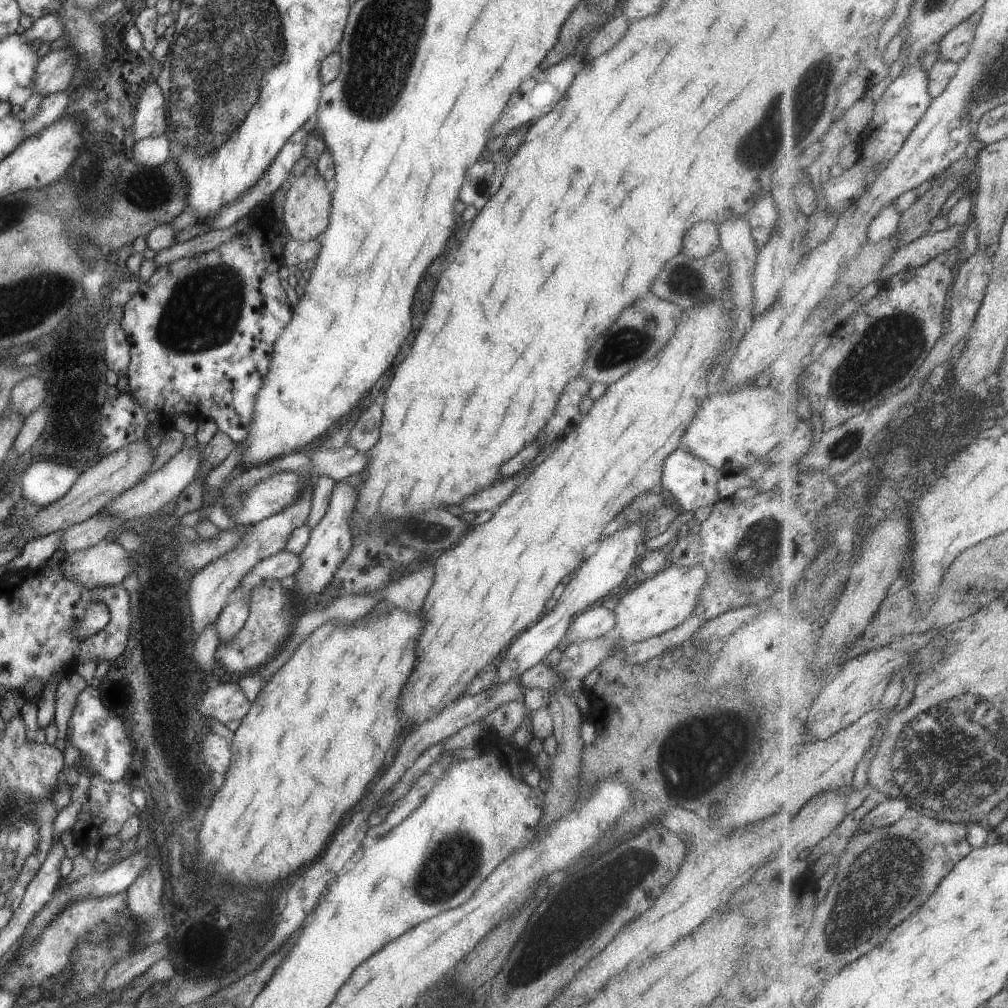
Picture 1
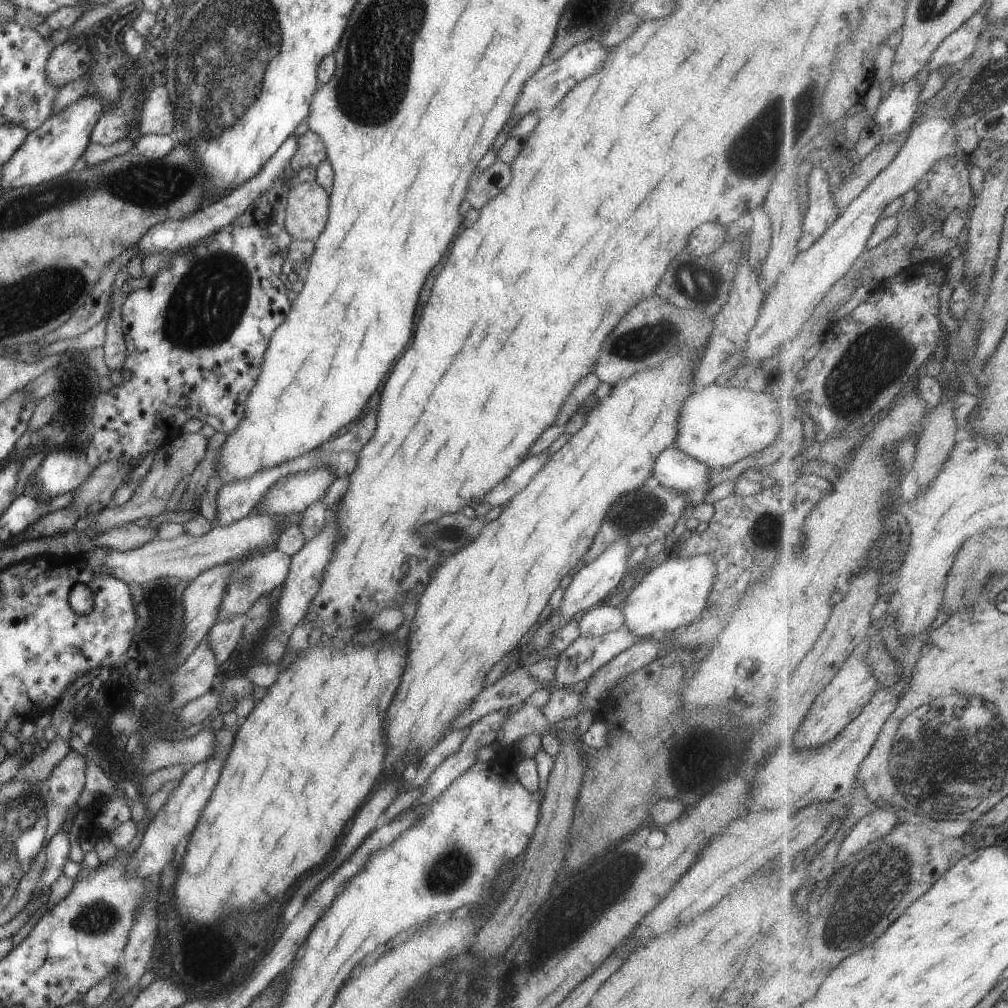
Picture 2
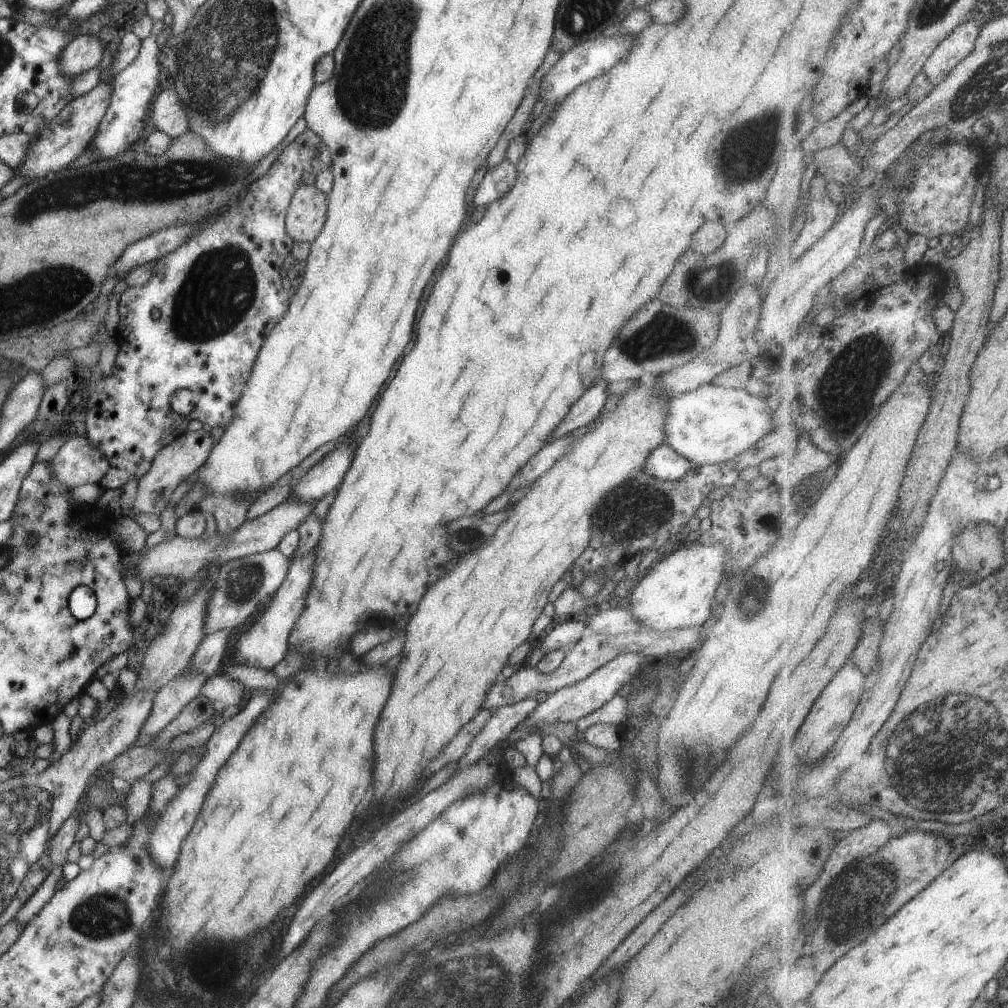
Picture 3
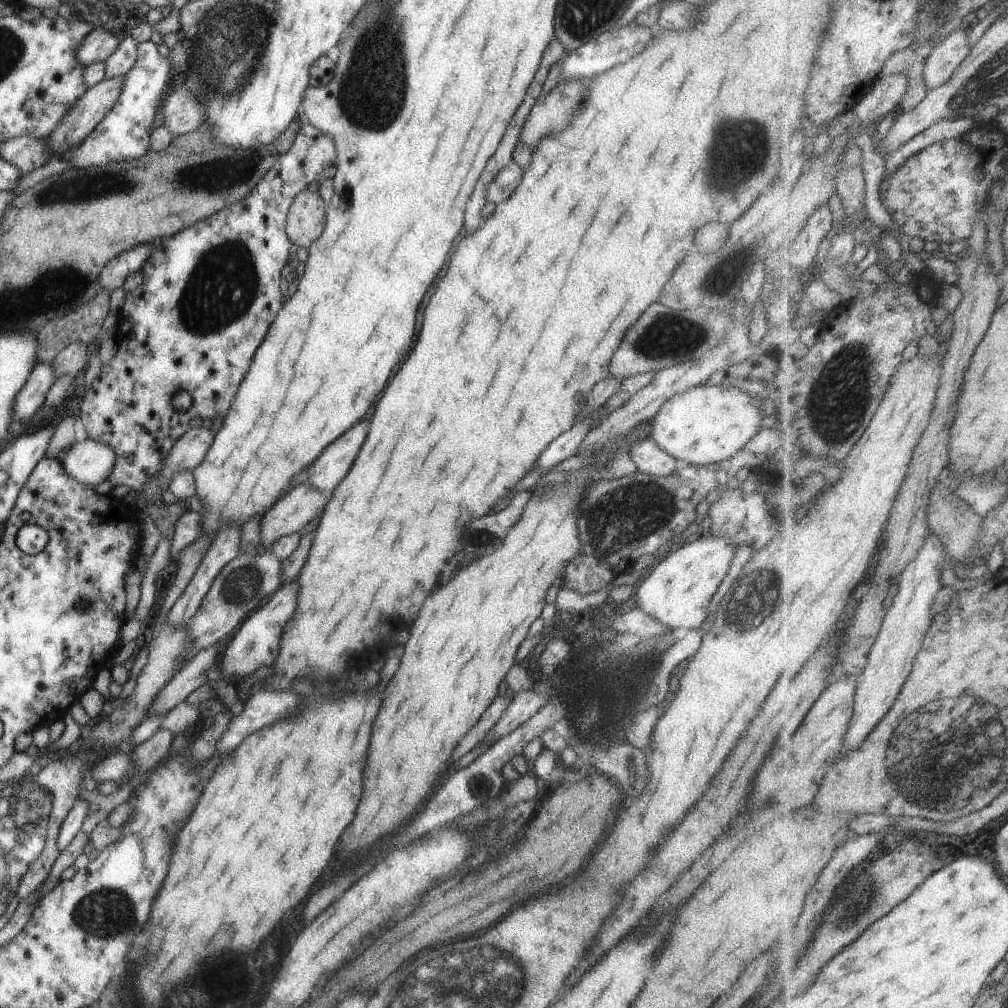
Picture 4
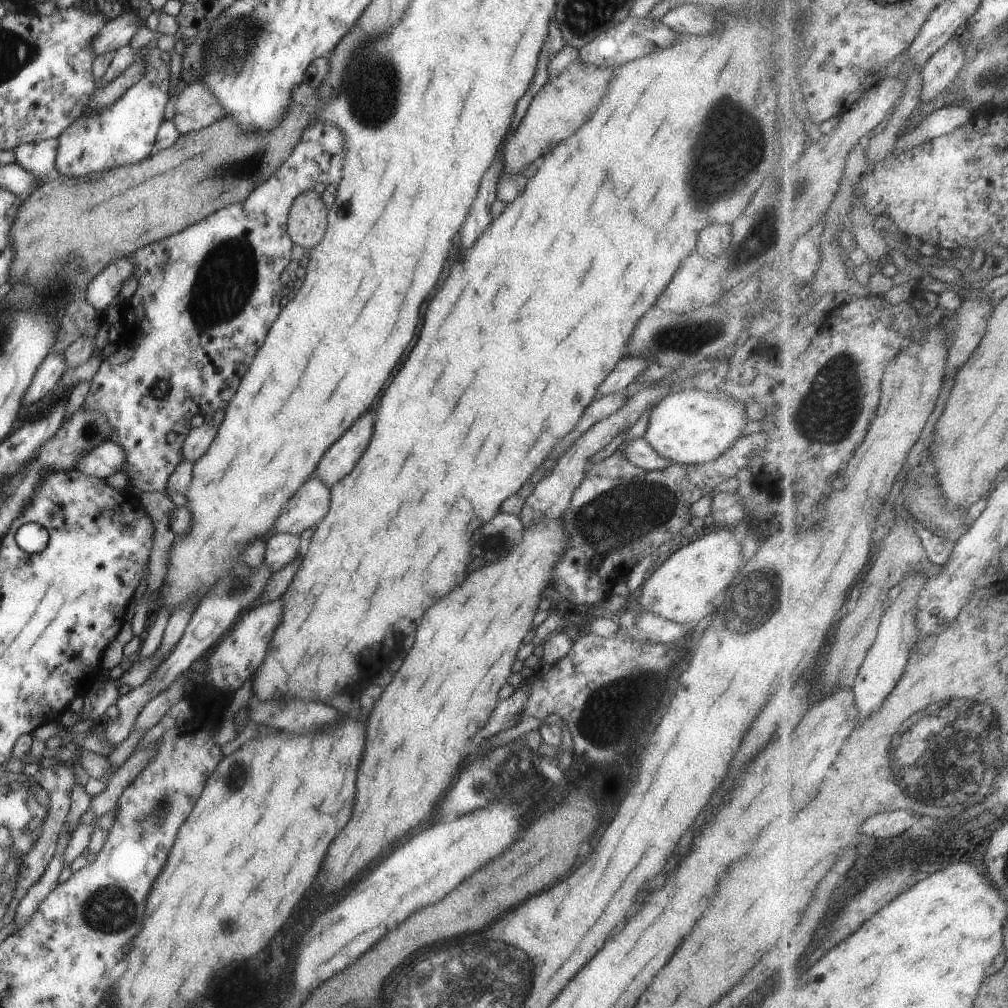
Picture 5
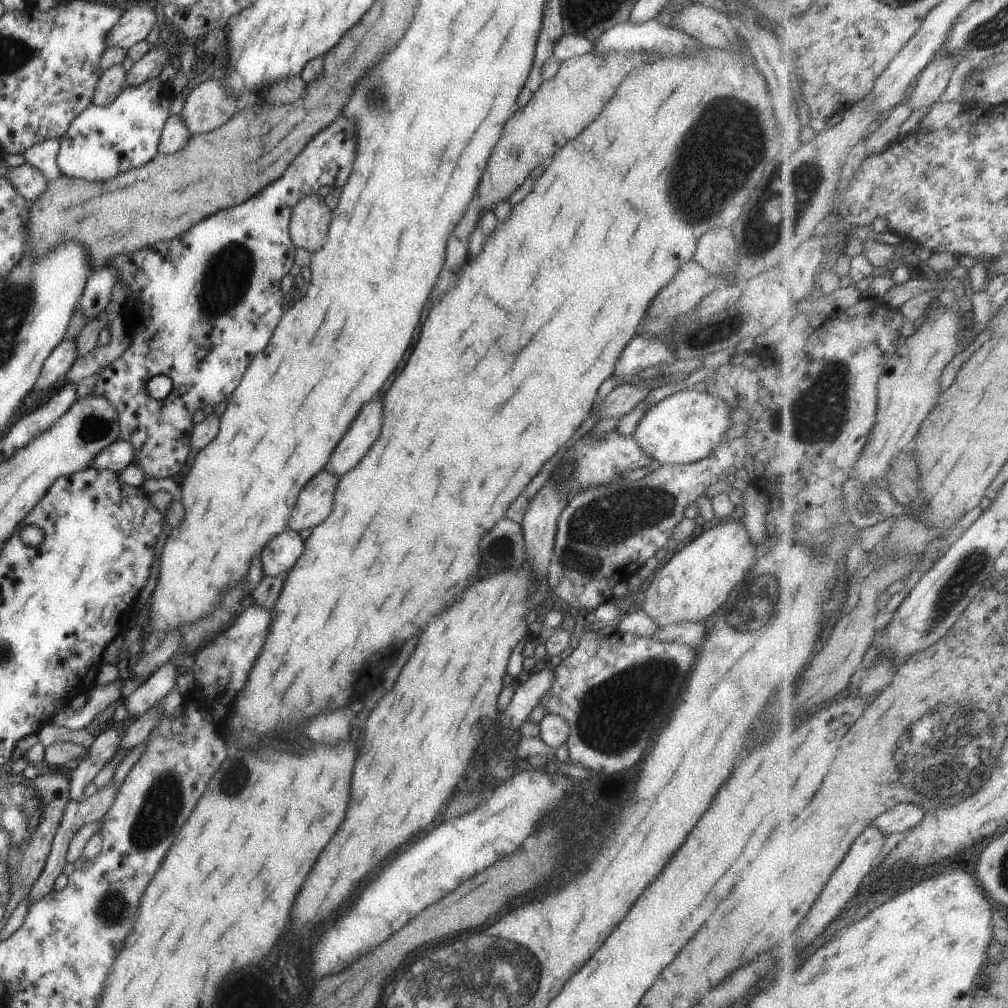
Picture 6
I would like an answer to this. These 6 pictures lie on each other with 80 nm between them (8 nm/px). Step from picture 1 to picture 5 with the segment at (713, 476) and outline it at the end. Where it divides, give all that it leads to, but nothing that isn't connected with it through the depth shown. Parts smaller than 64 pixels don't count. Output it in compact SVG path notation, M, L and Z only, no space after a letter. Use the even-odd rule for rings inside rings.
M641 437L621 443L620 451L625 459L645 472L658 471L671 465L670 460L662 459Z

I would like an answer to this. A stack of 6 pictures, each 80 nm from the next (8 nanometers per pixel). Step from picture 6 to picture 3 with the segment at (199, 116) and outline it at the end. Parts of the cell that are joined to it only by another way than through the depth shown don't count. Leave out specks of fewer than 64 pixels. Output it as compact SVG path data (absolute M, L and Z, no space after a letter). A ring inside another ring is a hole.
M162 84L154 101L150 104L148 120L153 122L156 131L164 132L167 136L178 137L188 130L189 120L186 117L176 90L168 84Z

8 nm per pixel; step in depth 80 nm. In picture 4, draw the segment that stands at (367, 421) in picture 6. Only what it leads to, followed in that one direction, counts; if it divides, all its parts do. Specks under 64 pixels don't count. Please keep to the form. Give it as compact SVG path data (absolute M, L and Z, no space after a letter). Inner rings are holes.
M357 422L349 430L345 430L345 434L333 440L333 444L329 444L325 452L321 452L321 456L317 456L308 466L306 481L328 495L351 468L355 454L365 440L365 434L367 422Z

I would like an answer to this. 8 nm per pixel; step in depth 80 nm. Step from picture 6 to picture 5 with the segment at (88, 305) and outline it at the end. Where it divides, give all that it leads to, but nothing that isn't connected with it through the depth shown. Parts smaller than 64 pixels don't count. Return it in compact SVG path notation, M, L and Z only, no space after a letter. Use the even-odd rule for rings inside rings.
M123 257L101 269L86 286L82 299L96 311L103 311L113 302L121 288L121 283L132 274L132 263Z

